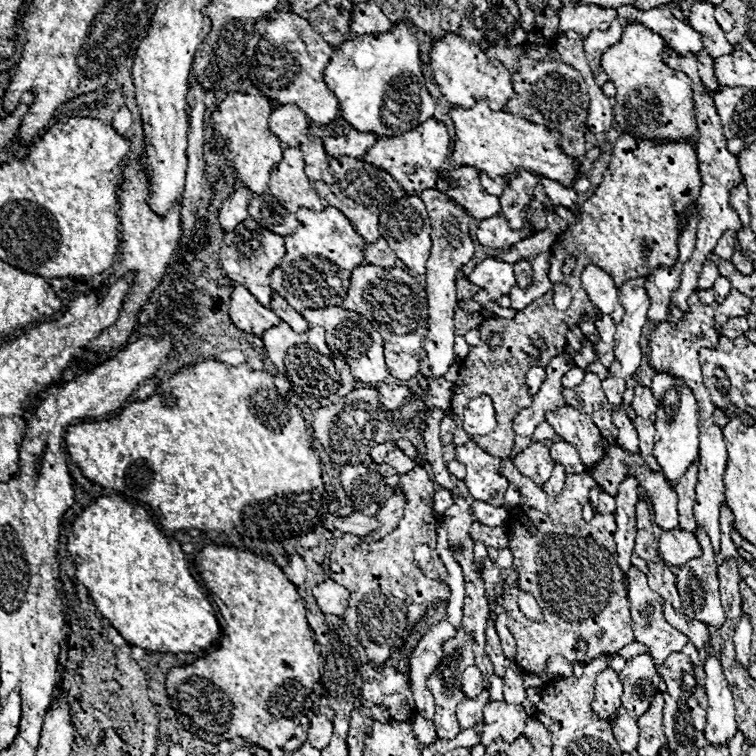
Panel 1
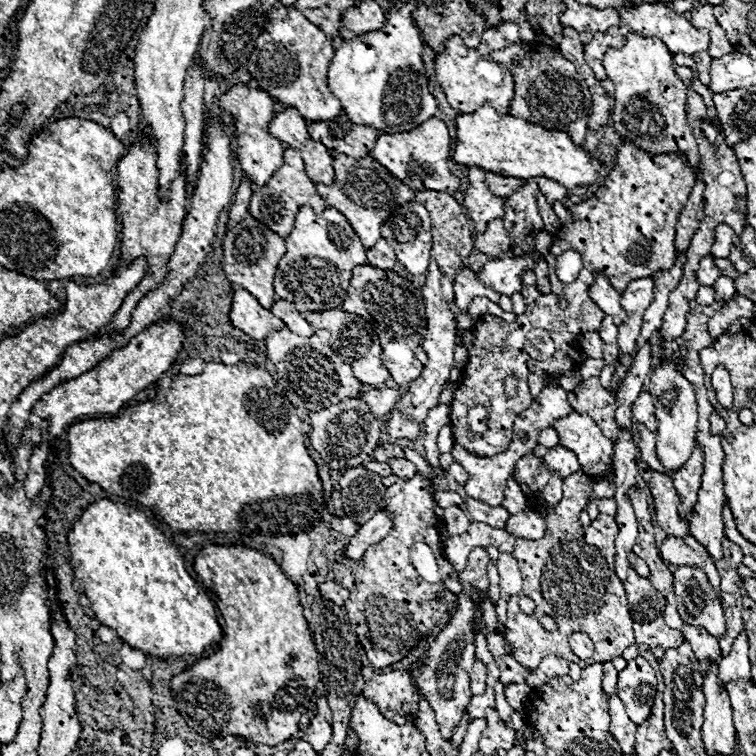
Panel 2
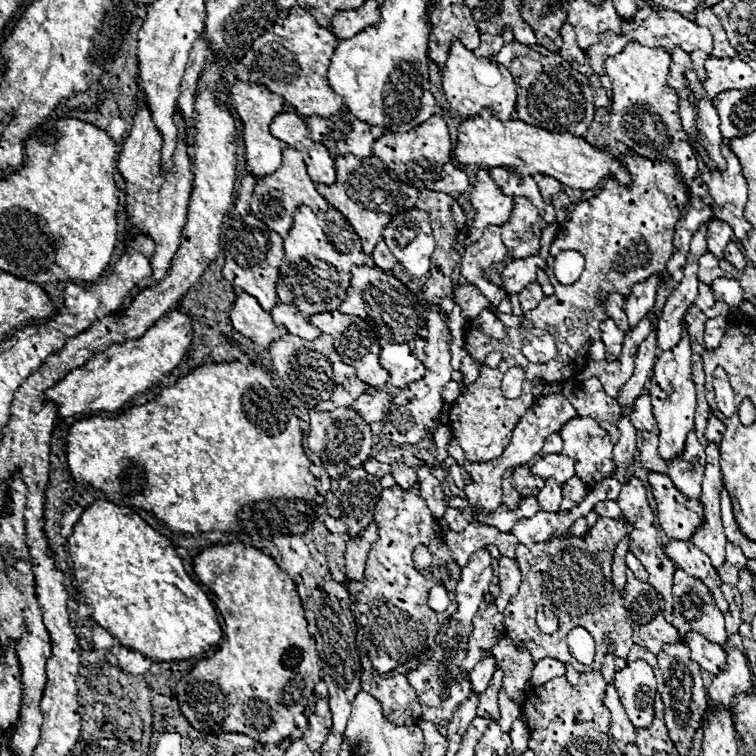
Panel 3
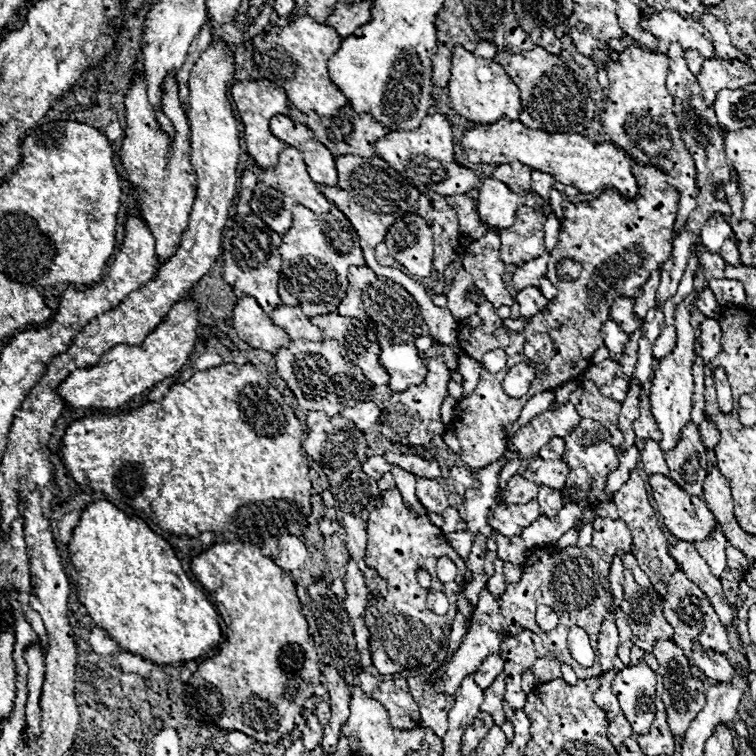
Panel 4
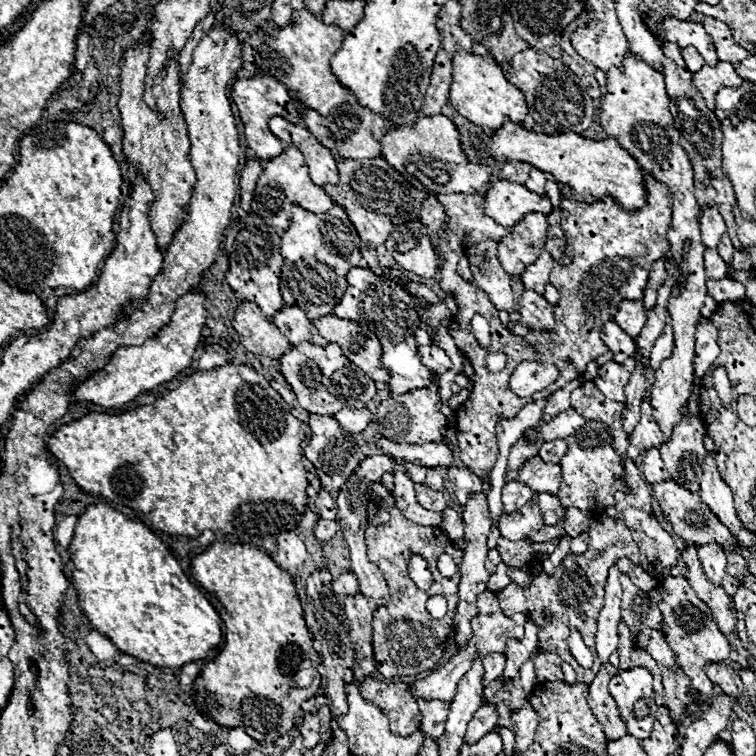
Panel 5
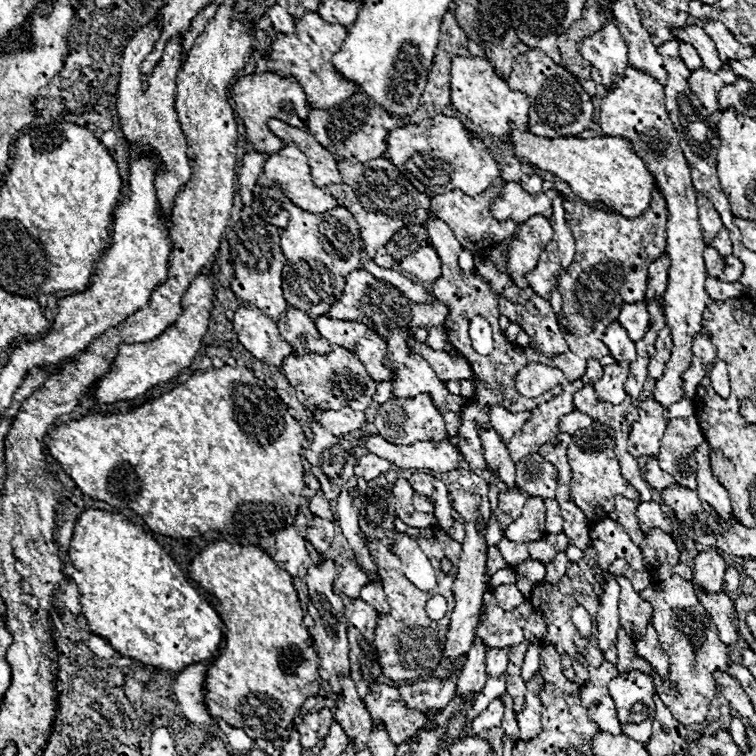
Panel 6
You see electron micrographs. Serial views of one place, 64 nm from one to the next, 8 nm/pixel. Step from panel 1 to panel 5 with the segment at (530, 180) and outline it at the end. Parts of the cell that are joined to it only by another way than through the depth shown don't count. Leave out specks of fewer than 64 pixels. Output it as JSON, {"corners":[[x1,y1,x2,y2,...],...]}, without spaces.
{"corners":[[532,212,524,216,510,236,504,236,498,244,498,260,502,268,514,278,520,278,528,264,534,264,544,250,548,238,548,222,546,216]]}

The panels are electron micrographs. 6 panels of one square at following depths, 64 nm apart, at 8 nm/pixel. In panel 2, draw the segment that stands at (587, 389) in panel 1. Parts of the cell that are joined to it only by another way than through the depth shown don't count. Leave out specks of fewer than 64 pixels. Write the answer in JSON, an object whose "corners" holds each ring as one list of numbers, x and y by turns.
{"corners":[[598,376,582,380,574,390,568,392,568,400,578,414,594,418,594,422,602,428,606,438,616,440,620,436,620,426,614,418,616,414,614,394,604,390]]}

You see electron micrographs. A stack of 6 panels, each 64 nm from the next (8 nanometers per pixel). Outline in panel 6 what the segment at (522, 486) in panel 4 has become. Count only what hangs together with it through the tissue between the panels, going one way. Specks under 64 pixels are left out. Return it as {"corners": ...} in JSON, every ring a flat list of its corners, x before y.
{"corners":[[516,488,516,490,504,490,498,496,498,508,496,508,494,514,496,514,496,520,500,524,502,534,508,528,508,524,512,524,520,516,520,510,522,510,522,506,524,506,526,500,528,500,528,496,520,488]]}

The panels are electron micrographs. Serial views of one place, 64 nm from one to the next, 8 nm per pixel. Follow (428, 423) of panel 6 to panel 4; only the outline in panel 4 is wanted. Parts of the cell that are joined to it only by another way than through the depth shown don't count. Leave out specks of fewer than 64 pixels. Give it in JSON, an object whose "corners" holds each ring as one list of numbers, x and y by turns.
{"corners":[[434,358,426,362,428,368,428,378,420,386,424,388,422,392,398,392,392,394,386,402,382,402,382,416,380,416,380,432,390,440,398,444,412,444,412,446,422,446,430,442,432,438,438,438,446,432,446,426,440,418,440,406,446,396,446,384,448,384,448,368,442,358]]}

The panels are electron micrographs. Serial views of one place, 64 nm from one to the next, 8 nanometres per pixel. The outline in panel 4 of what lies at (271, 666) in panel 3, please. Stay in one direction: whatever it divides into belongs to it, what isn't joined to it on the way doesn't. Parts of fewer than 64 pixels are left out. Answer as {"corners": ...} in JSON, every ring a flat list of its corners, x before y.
{"corners":[[241,541,215,543,192,560,190,570,196,580,228,610,222,612,228,630,220,644,220,652,202,662,184,688,184,704,188,706,190,716,222,730,240,730,258,742,278,742,284,734,296,728,294,718,302,712,304,700,314,696,314,686,320,684,320,660,314,650,314,640,308,634,306,618,300,612,302,606,292,578,278,568,272,558,264,556,257,546]]}

